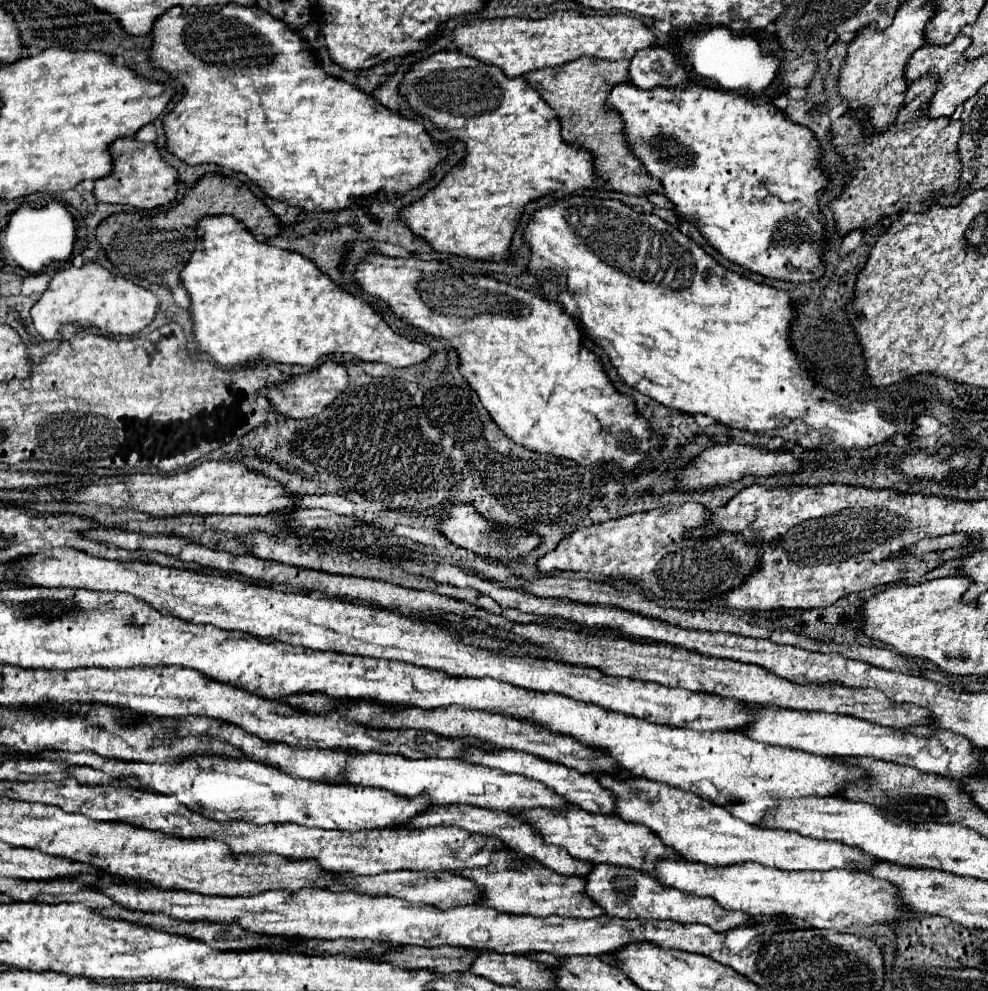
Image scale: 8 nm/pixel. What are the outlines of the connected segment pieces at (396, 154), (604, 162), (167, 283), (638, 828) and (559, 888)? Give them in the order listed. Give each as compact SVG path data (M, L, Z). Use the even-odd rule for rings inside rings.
M223 5L215 9L201 9L199 13L191 15L183 11L183 7L173 7L167 13L163 13L153 27L153 49L151 49L151 63L155 67L161 67L169 75L173 75L179 83L185 87L183 99L175 105L175 109L167 115L165 119L165 135L167 135L167 149L169 153L177 155L181 161L189 165L199 165L199 163L215 163L225 169L237 171L247 175L255 185L259 185L269 197L287 201L293 207L303 207L307 211L341 211L351 205L355 205L357 199L361 197L371 197L371 195L383 195L383 197L399 197L405 195L407 191L423 185L433 177L433 169L437 163L445 159L445 153L439 143L431 139L431 135L425 131L425 127L419 121L405 119L399 113L383 107L379 101L375 103L375 97L363 93L359 87L349 85L337 77L331 77L327 71L323 71L307 41L293 31L287 23L271 17L267 11L261 7L239 7L239 5Z
M581 57L579 61L571 61L559 69L537 69L535 73L527 73L525 79L555 109L561 121L563 139L593 153L597 173L605 177L613 191L627 195L651 195L661 189L661 181L649 177L643 163L631 153L625 141L621 115L607 107L607 95L611 89L621 83L631 83L629 61L599 61L597 57Z
M207 175L197 181L193 189L187 191L183 201L175 207L153 213L147 217L135 217L131 213L115 213L97 227L97 241L105 249L109 261L115 265L117 273L135 283L157 283L165 289L181 287L181 271L193 253L193 231L199 219L207 215L231 215L243 221L253 235L275 237L281 233L281 223L273 211L251 193L251 189L239 181L221 175Z
M571 805L571 809L563 809L563 813L551 813L551 809L531 809L529 813L519 815L525 817L525 821L529 821L535 831L541 831L543 839L547 839L551 845L561 845L575 859L591 861L595 865L609 863L649 873L661 859L681 859L673 849L663 845L663 841L659 841L659 837L655 837L655 833L651 833L651 829L647 829L645 825L619 821L619 817L587 813L575 805Z
M499 851L493 853L489 869L473 869L473 873L463 873L463 877L483 885L487 895L481 897L481 905L493 907L501 913L513 915L561 915L561 917L577 917L577 919L593 919L605 915L599 905L587 897L585 893L585 877L563 877L533 857L523 857L517 851Z

